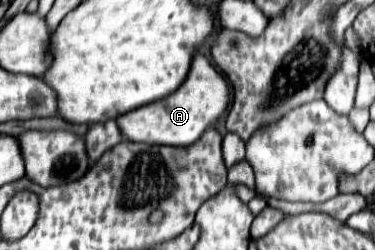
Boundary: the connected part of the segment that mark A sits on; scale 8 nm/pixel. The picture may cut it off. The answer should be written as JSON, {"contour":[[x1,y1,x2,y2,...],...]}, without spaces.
{"contour":[[198,54,198,58,194,58,194,66,190,66,190,74,186,76,186,82,182,82,182,86,174,94,158,102,140,106,132,112,126,112,120,118,116,118,116,122,124,138,130,142,190,146,210,126,214,126,214,122,228,110,228,104,230,104,228,82,206,56]]}

